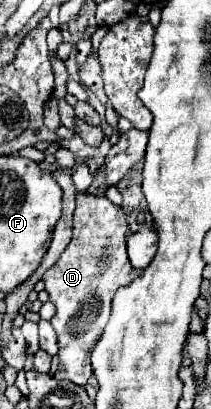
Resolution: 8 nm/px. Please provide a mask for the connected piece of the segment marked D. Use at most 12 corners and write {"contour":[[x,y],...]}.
{"contour":[[77,195],[73,239],[43,275],[55,379],[85,385],[129,265],[129,225]]}

